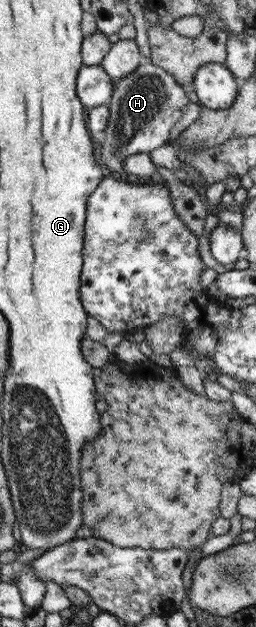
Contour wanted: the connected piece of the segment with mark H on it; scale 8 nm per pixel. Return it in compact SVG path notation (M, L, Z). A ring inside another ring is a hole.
M148 61L141 62L134 71L114 82L107 106L107 125L95 141L100 144L100 161L112 175L120 180L130 180L121 159L138 152L152 151L167 143L169 130L190 102L183 88L176 83L174 77L160 71L159 67Z

